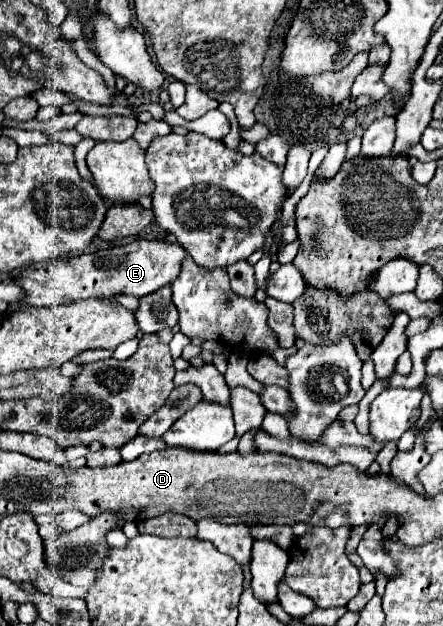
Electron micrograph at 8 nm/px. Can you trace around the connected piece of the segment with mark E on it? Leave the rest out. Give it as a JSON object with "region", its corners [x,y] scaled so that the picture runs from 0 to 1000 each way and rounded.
{"region":[[[298,383],[293,390],[280,393],[257,393],[244,399],[221,399],[208,406],[185,406],[176,412],[163,415],[135,415],[135,419],[117,419],[108,428],[90,428],[90,431],[59,431],[45,438],[41,450],[45,457],[54,457],[54,466],[63,470],[63,482],[68,489],[140,489],[140,486],[163,486],[172,479],[185,476],[257,476],[271,470],[289,470],[302,476],[321,476],[330,470],[343,470],[348,463],[361,463],[370,457],[384,457],[384,450],[406,438],[406,425],[420,412],[420,399],[397,387],[397,383]]]}

